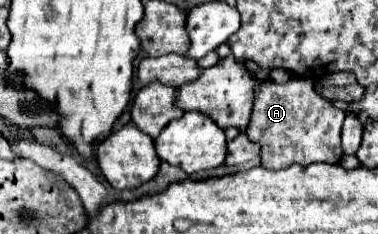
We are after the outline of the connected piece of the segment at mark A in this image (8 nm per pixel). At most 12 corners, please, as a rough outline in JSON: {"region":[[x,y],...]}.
{"region":[[308,77],[258,81],[262,167],[338,163],[344,111]]}

